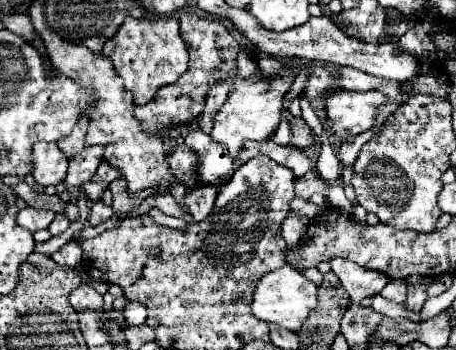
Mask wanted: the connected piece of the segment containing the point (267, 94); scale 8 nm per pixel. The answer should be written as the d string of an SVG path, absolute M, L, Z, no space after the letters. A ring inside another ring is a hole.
M292 71L274 75L274 81L250 81L250 77L236 79L234 87L230 89L228 101L222 105L222 109L214 117L214 127L210 137L226 145L234 159L240 157L246 141L268 139L278 129L278 123L282 117L282 99L290 89L292 79L294 79Z

